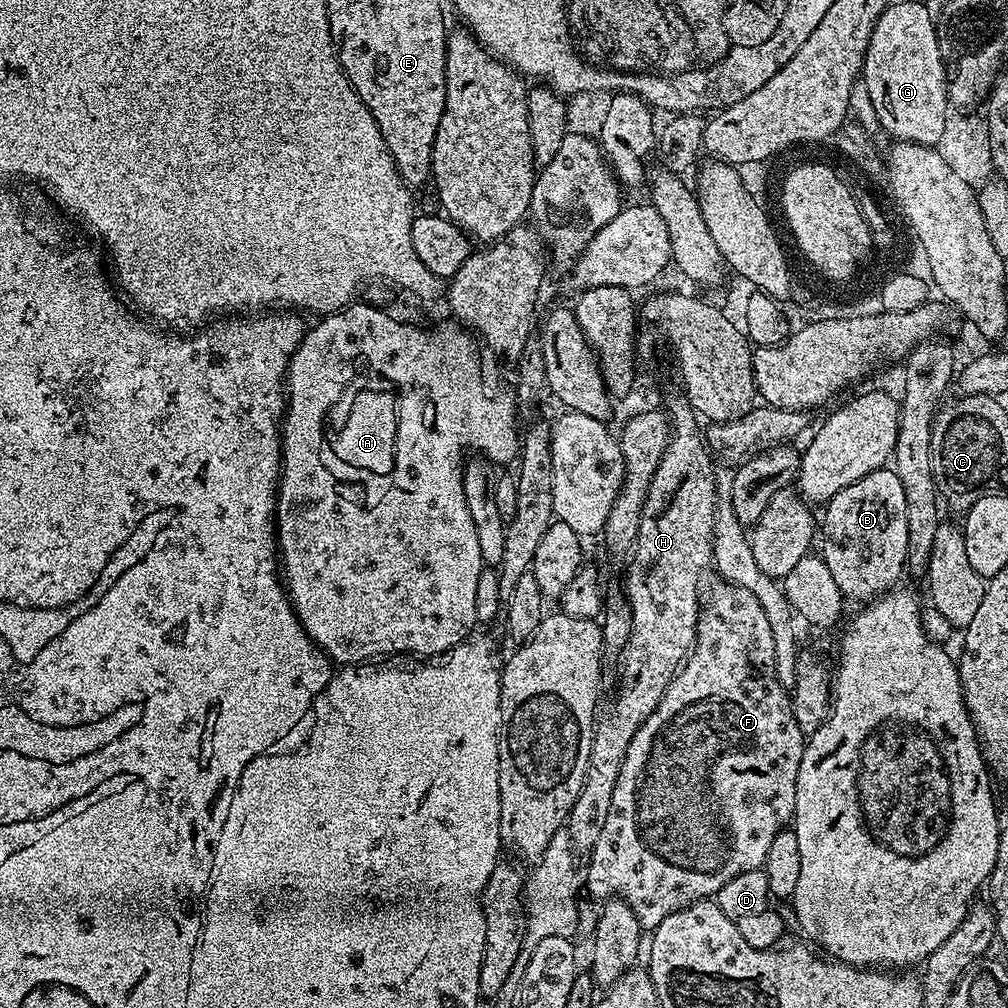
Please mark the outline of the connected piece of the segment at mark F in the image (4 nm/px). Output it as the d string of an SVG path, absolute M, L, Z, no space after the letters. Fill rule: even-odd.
M717 579L715 583L716 584L710 585L709 588L707 585L706 595L702 600L702 611L698 625L698 639L696 643L692 645L692 651L688 653L688 659L684 661L680 671L672 677L666 694L662 694L658 706L652 711L650 718L646 718L646 722L642 722L642 726L638 726L634 738L630 738L630 746L626 746L626 758L622 762L622 770L618 770L618 782L614 782L614 798L610 798L610 814L606 814L606 826L602 826L602 834L598 834L598 842L592 847L590 853L592 862L588 866L588 872L586 868L587 895L596 902L607 902L615 899L624 901L624 903L630 906L630 910L634 910L640 927L644 930L655 930L670 913L681 912L682 909L689 908L689 906L696 904L700 900L715 897L716 892L722 890L722 886L726 886L726 882L730 882L730 878L734 878L738 874L749 872L755 868L763 869L764 859L770 850L770 842L774 842L774 838L778 838L778 834L785 831L785 829L793 823L796 815L798 766L802 766L802 750L806 743L806 735L803 730L801 730L792 713L792 702L789 693L787 691L784 693L784 688L780 685L779 678L776 677L776 651L778 651L776 635L774 634L774 630L770 630L770 618L766 618L766 610L762 610L758 598L754 598L754 594L750 594L750 590L742 590L742 586L738 586L726 580Z

